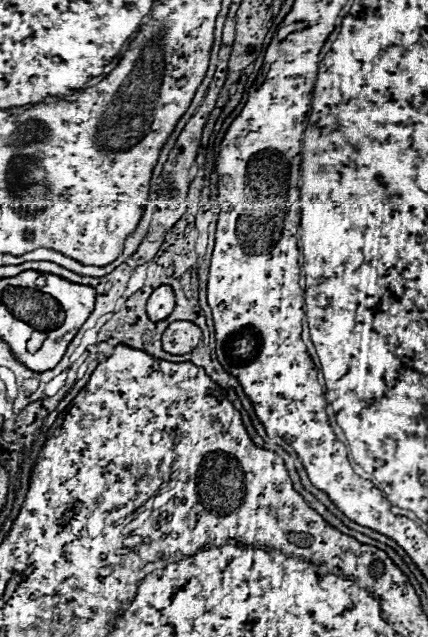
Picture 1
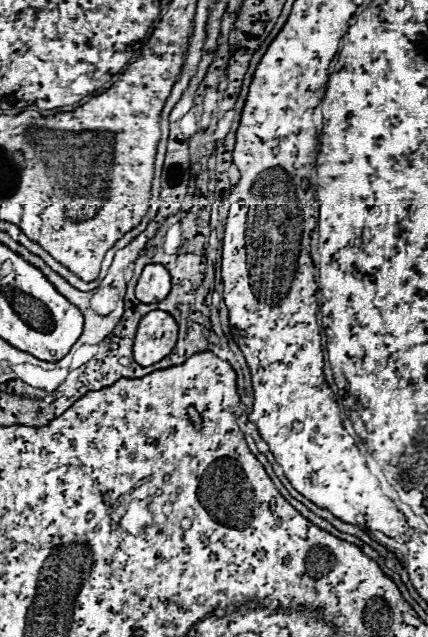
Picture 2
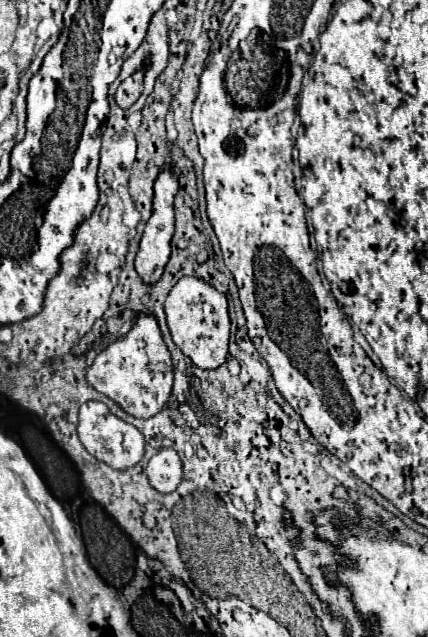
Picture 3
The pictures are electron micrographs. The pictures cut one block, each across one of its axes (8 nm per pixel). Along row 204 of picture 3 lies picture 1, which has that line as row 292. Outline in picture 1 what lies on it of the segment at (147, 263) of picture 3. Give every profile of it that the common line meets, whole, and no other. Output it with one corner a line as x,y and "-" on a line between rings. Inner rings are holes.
160,286
156,288
150,298
148,298
148,306
146,312
152,318
152,322
160,322
164,318
168,318
174,310
174,292
170,286

